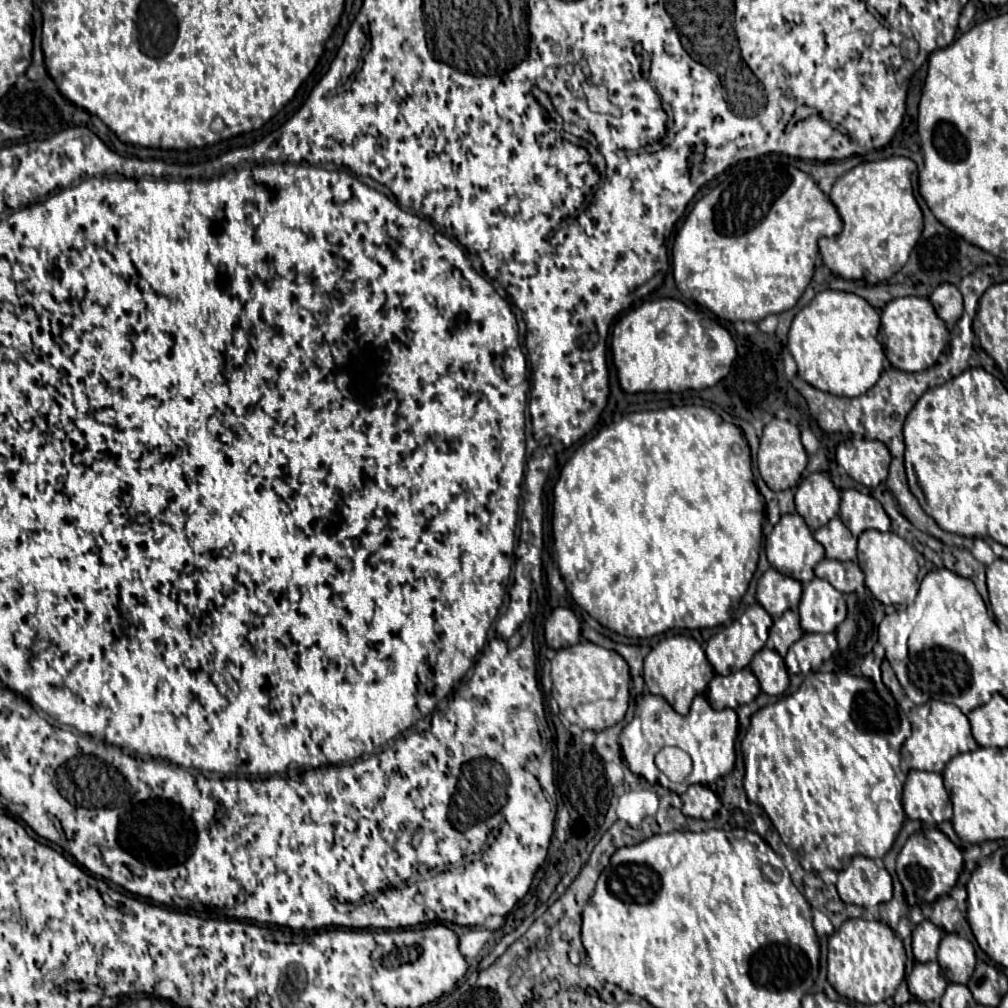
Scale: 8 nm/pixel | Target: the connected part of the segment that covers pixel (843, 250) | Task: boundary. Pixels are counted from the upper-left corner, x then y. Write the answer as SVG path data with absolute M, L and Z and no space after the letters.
M892 156L876 162L862 162L834 182L828 198L836 206L844 228L838 236L820 240L818 248L824 266L828 266L834 274L842 276L844 280L866 280L868 284L878 284L892 278L906 264L912 248L916 246L922 234L922 228L918 230L918 222L922 224L922 212L914 198L910 182L910 174L914 170L916 164L910 158Z

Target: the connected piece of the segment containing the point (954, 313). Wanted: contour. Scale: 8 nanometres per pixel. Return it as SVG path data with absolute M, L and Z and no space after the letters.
M940 284L932 292L930 302L946 326L954 326L962 314L962 294L954 284Z

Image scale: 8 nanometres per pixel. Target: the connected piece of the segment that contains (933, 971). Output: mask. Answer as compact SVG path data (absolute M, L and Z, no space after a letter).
M938 962L916 964L906 982L908 982L910 994L916 996L920 1002L940 1000L940 996L948 986L948 980L944 978Z

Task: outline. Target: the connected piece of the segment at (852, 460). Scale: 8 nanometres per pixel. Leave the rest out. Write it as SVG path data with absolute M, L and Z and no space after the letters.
M852 438L836 448L836 462L862 486L876 488L888 476L890 452L878 440Z

